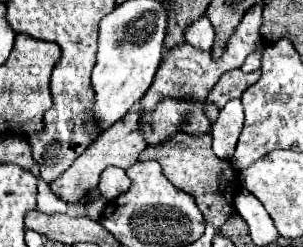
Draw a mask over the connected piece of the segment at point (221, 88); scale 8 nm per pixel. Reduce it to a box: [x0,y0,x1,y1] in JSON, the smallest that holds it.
[206,69,260,109]

